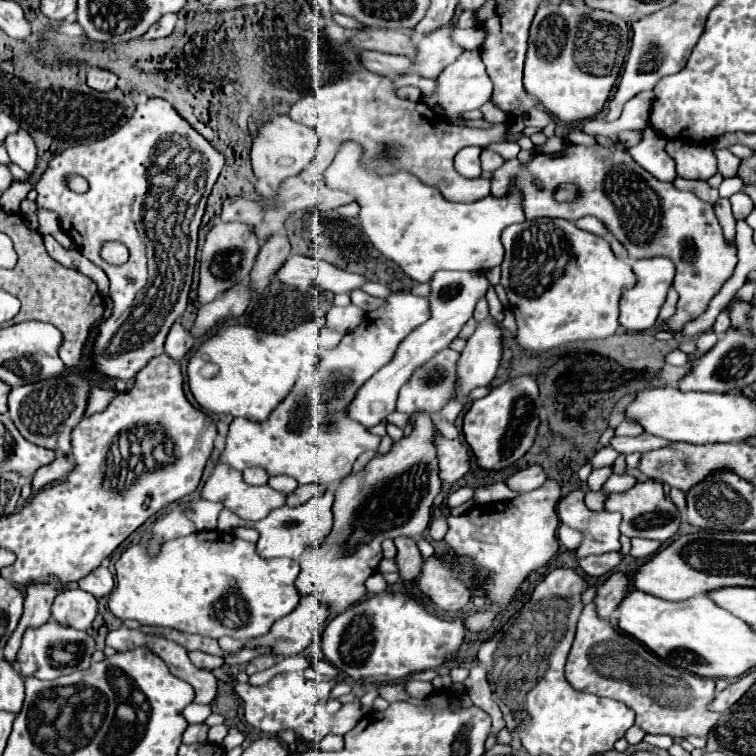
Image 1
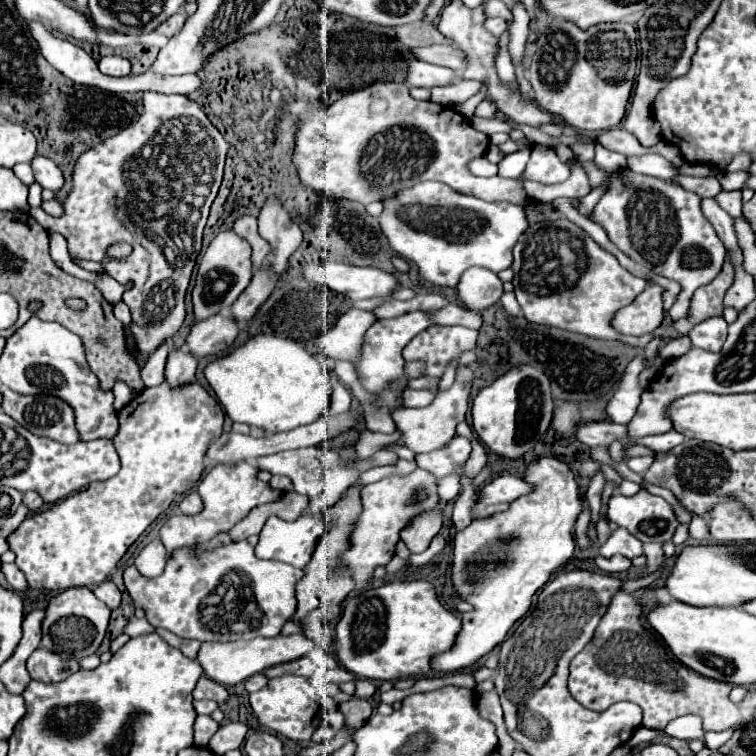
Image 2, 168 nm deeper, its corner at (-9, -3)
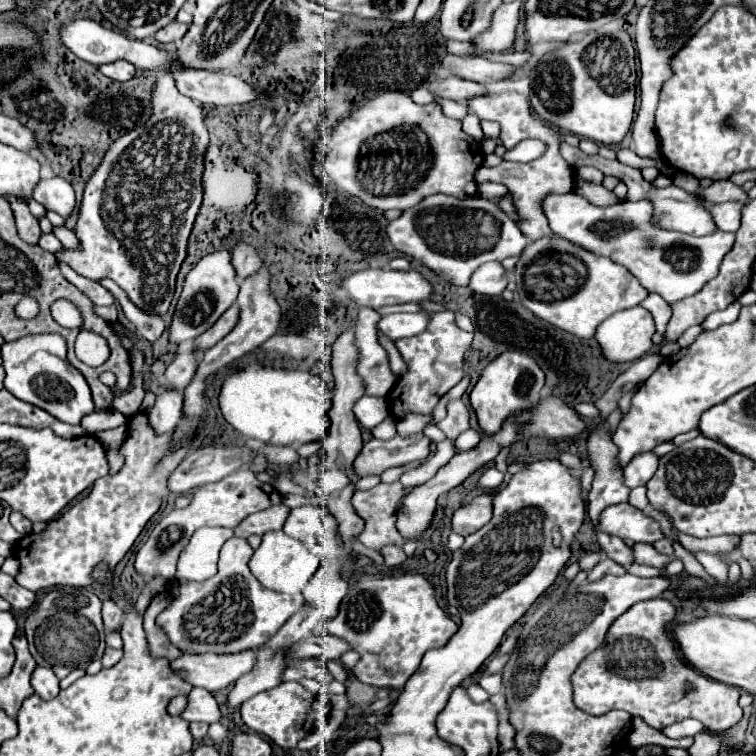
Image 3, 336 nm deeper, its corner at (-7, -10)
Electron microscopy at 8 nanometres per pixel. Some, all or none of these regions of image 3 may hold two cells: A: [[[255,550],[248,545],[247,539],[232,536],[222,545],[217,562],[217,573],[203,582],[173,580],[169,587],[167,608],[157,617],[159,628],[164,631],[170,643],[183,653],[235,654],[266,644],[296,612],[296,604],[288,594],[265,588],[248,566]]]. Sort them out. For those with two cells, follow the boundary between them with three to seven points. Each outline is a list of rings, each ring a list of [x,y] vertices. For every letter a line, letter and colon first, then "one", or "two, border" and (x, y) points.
A: one

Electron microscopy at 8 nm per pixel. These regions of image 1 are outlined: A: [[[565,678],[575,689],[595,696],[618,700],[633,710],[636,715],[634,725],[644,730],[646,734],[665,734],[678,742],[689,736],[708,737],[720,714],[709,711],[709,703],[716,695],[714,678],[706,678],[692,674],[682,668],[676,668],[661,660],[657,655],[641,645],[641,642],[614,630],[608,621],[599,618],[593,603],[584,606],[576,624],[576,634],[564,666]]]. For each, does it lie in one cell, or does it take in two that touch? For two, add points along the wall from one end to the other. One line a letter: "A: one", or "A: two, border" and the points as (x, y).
A: one

